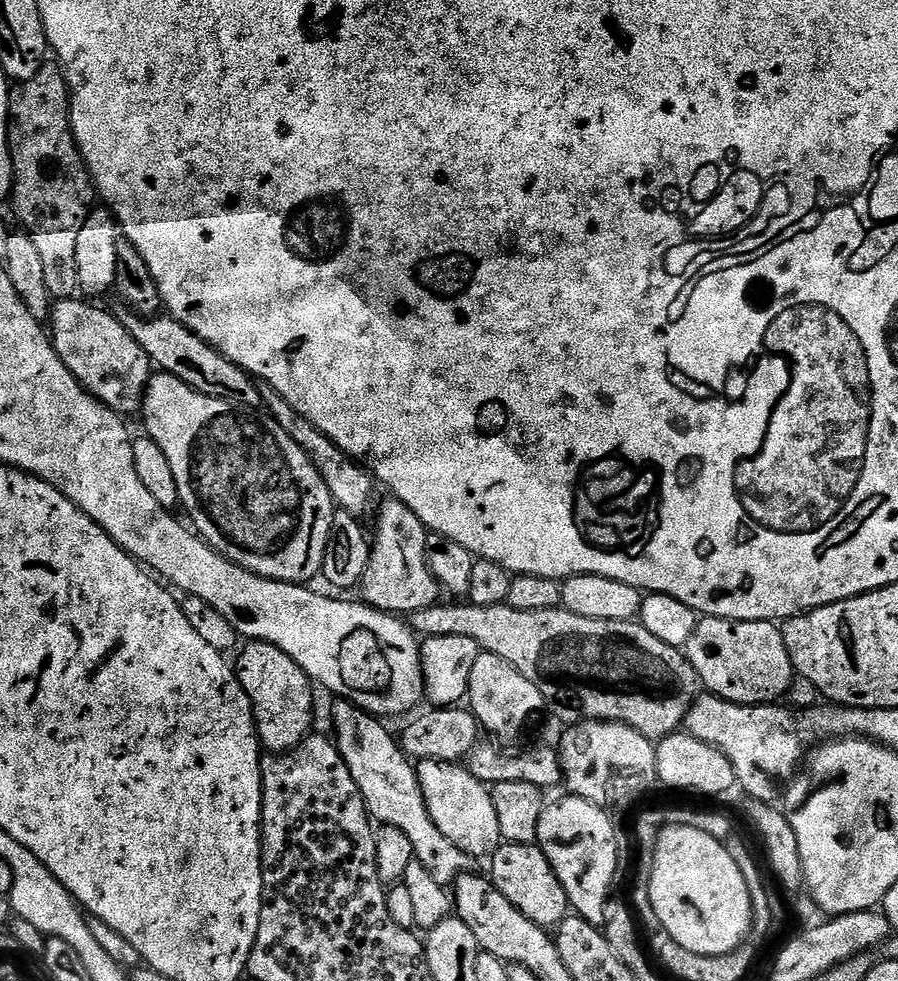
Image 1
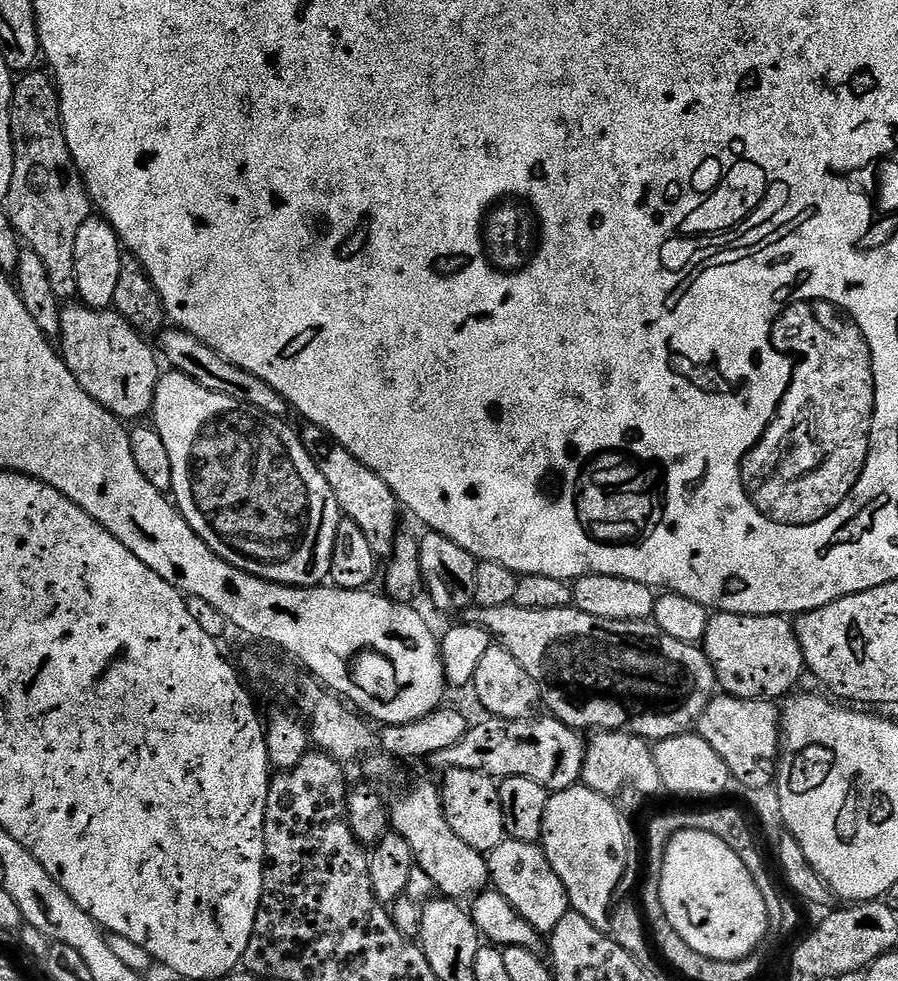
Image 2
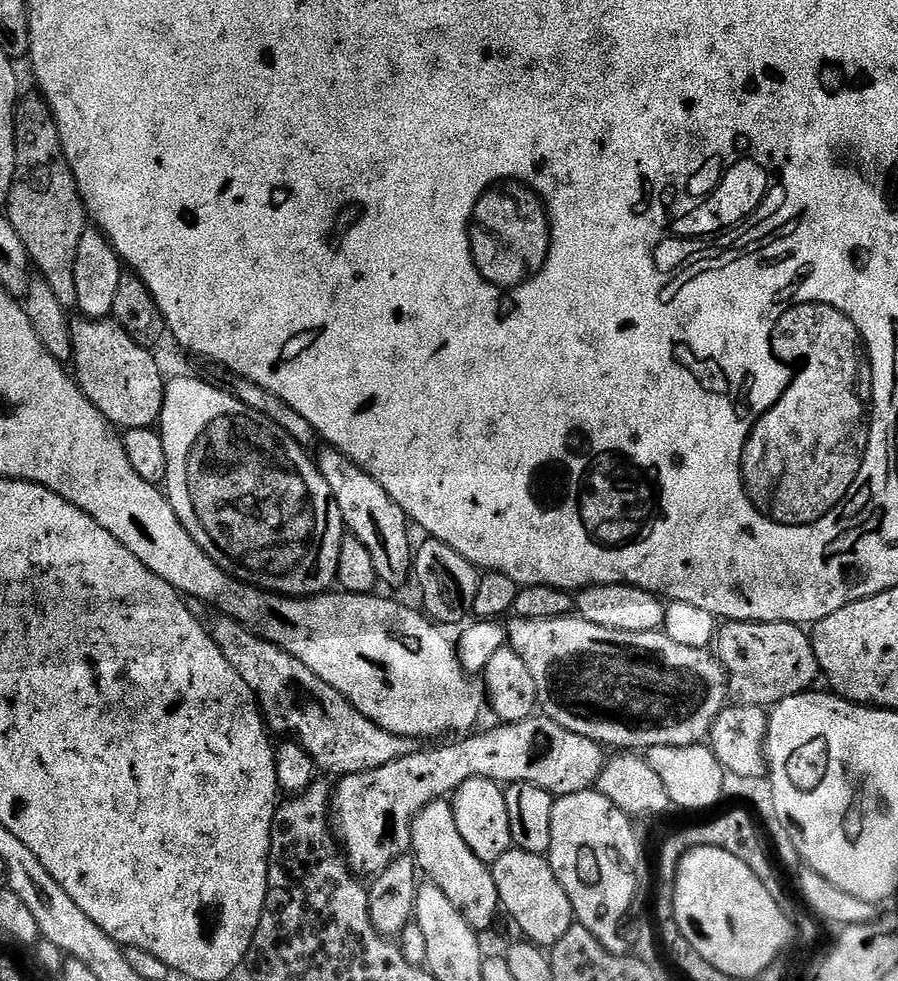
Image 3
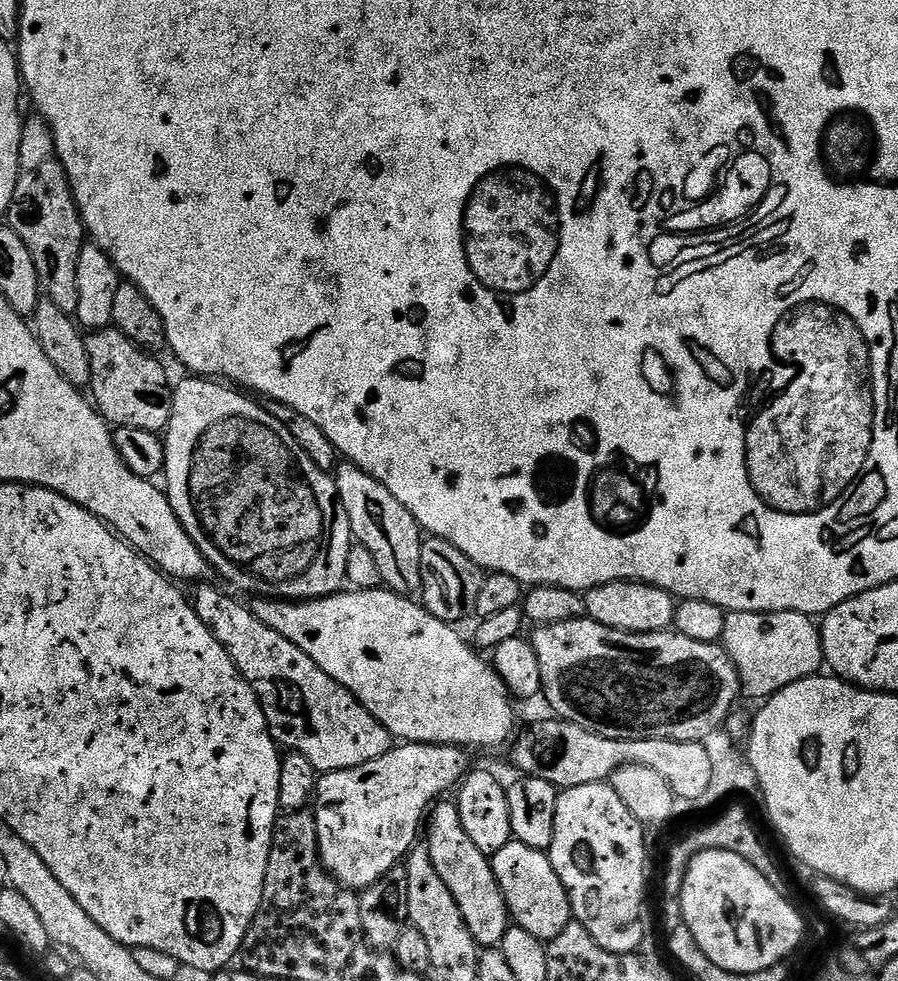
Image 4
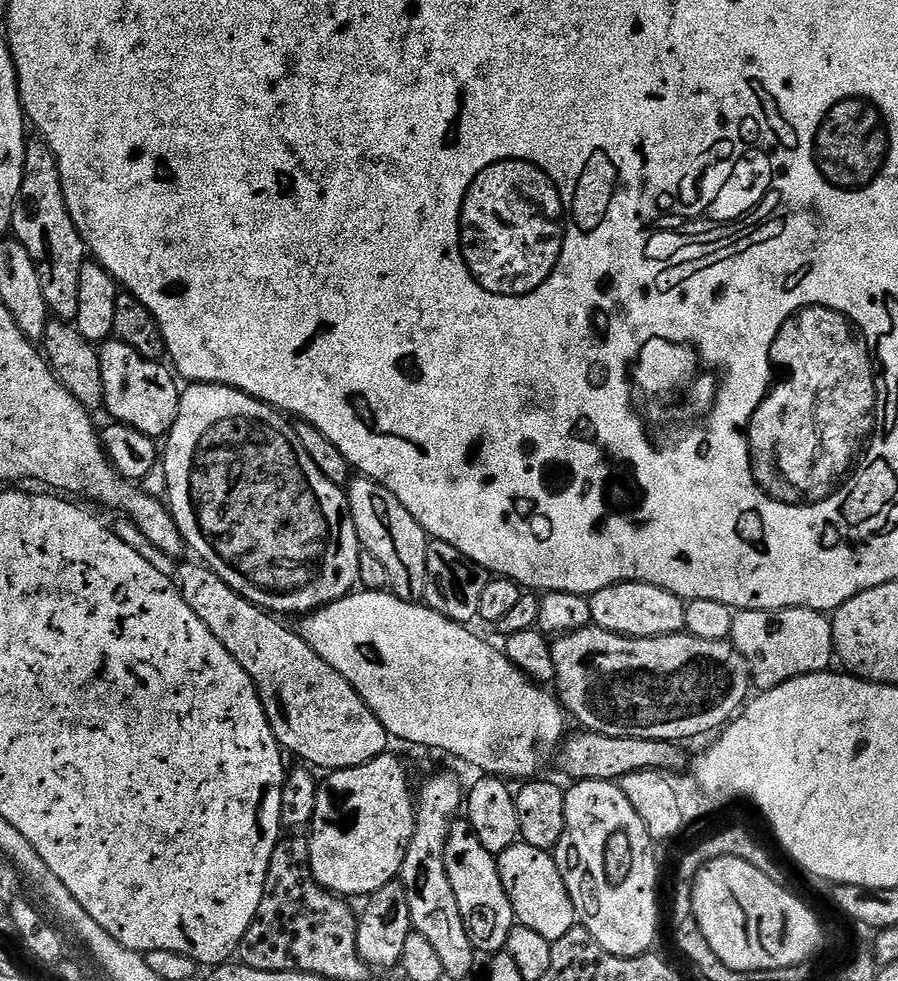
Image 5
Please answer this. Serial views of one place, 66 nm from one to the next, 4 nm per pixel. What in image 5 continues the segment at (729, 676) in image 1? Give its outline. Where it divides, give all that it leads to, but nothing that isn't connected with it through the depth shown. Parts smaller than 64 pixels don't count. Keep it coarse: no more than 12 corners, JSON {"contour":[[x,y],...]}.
{"contour":[[809,608],[737,611],[730,642],[753,685],[827,672],[831,619]]}

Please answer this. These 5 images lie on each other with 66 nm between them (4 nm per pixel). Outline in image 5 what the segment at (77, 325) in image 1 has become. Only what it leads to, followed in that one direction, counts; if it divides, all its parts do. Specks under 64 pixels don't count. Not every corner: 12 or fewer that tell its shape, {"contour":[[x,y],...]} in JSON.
{"contour":[[115,338],[98,351],[103,411],[167,437],[182,391],[173,369]]}

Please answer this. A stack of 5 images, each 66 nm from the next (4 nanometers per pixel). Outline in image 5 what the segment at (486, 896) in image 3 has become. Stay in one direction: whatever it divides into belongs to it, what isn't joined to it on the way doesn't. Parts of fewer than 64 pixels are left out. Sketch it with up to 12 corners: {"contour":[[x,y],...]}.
{"contour":[[467,823],[444,861],[472,947],[505,951],[517,922],[494,853]]}

